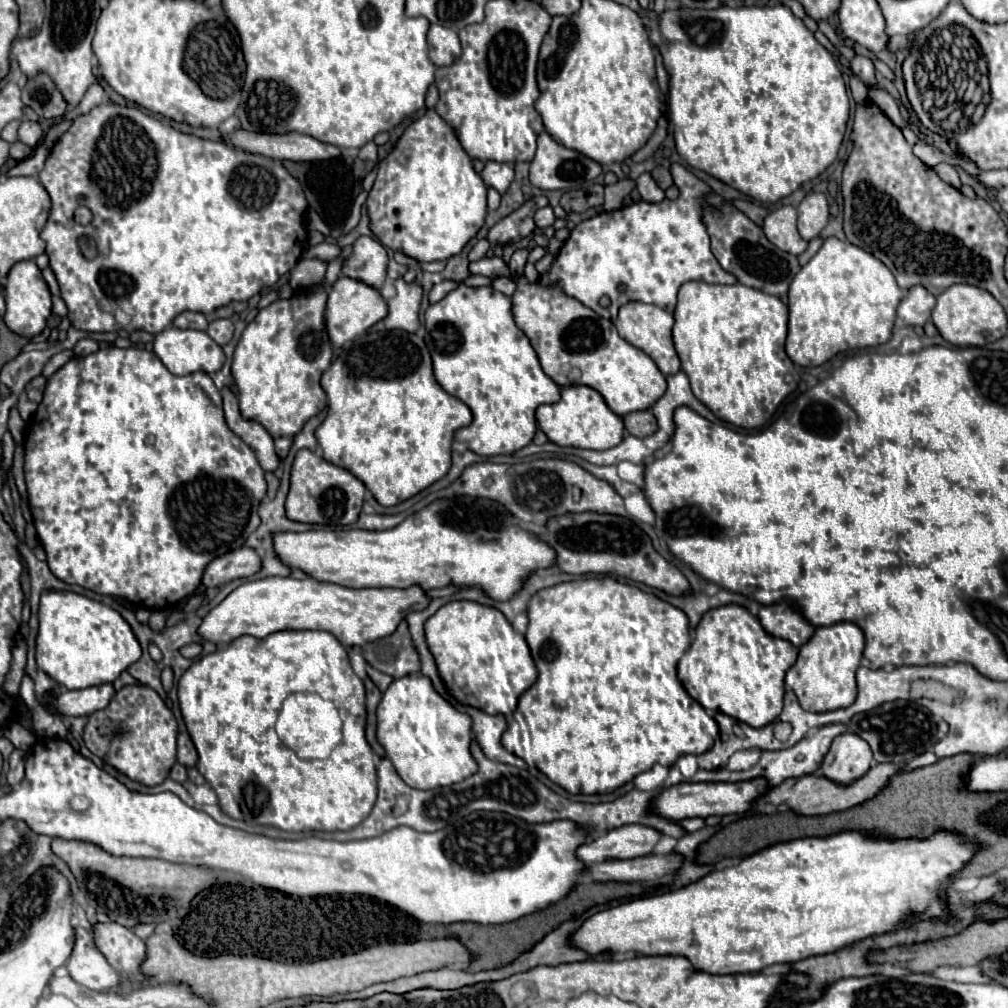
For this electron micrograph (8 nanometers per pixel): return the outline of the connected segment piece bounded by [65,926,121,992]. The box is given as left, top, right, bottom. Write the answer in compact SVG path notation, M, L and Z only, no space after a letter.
M81 926L75 928L75 948L65 968L69 970L69 976L77 984L93 992L117 990L117 984L121 982L121 976L109 966L105 956L95 948L91 932Z

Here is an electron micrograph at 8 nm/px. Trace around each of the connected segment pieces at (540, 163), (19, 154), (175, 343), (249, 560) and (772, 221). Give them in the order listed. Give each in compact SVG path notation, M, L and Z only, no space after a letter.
M547 132L539 134L537 152L535 152L535 158L531 160L531 170L529 170L529 180L533 186L541 190L569 190L569 188L581 186L583 182L597 178L599 174L601 174L601 166L595 160L583 156L577 150L569 150L561 146Z
M13 142L13 146L9 148L9 156L11 156L13 160L23 160L23 158L27 158L31 152L33 152L33 150L31 150L29 146L21 144L21 142Z
M175 326L155 334L153 352L167 366L171 374L185 376L193 372L217 372L223 362L223 350L207 332L179 330Z
M237 548L223 556L211 560L203 572L201 584L205 588L215 588L235 578L249 578L261 568L261 560L253 548Z
M781 206L767 214L763 222L763 232L771 244L783 248L783 252L791 252L795 256L803 254L807 242L797 232L797 210L793 206Z

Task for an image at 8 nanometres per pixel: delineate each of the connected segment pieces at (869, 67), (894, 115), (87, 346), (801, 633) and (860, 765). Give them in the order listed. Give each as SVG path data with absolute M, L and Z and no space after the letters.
M855 56L855 58L851 60L851 70L853 70L859 78L867 80L867 82L873 86L873 82L875 82L875 66L873 66L871 58L867 58L867 56Z
M868 88L868 99L876 104L884 114L899 128L906 127L896 100L882 90Z
M83 338L83 340L79 340L77 344L75 344L75 348L73 348L73 354L75 356L89 356L91 352L97 352L97 342L95 340L89 340L89 338Z
M771 604L771 606L761 606L759 610L759 620L761 626L777 638L789 640L793 646L803 646L815 632L815 626L809 624L803 614L799 614L795 608L789 604Z
M847 732L833 740L819 770L829 780L835 780L835 784L853 784L863 772L867 772L867 768L871 768L871 764L873 754L869 744Z

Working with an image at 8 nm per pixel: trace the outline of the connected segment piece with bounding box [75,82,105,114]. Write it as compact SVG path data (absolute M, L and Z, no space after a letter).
M93 84L89 90L87 90L87 94L85 94L85 98L81 100L81 104L75 108L75 114L83 114L83 112L89 112L93 106L97 106L97 104L103 104L103 88L101 88L101 84Z

